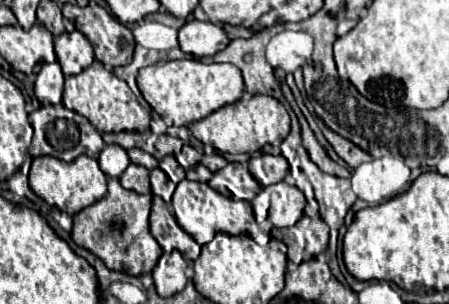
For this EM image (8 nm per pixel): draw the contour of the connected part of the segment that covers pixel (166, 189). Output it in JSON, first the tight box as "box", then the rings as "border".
{"box":[150,168,176,202],"border":[[[154,168],[154,170],[150,172],[150,184],[152,184],[152,194],[156,194],[156,196],[160,196],[162,200],[170,202],[176,184],[174,184],[160,168]]]}

